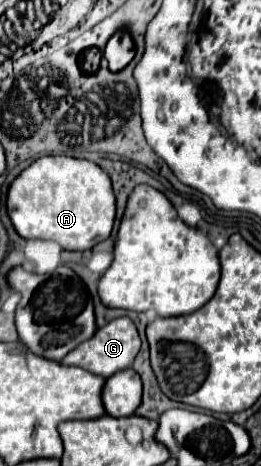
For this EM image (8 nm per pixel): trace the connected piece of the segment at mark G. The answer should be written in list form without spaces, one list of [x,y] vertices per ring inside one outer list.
[[[118,317],[118,319],[110,321],[108,325],[100,327],[90,341],[86,341],[86,343],[78,345],[74,351],[70,351],[62,359],[62,363],[66,363],[66,365],[78,365],[78,367],[82,367],[86,371],[92,371],[96,375],[110,377],[110,375],[114,375],[114,373],[118,373],[122,369],[132,367],[138,351],[140,351],[140,337],[138,337],[136,325],[132,323],[130,317]]]

